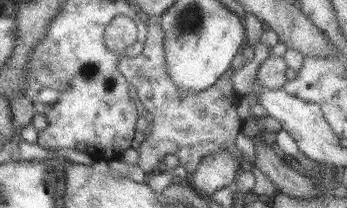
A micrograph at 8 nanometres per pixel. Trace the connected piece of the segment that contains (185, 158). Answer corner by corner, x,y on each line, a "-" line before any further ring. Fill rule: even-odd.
143,16
143,20
147,28
143,51
133,57
122,55
117,66
119,72
128,80
128,84
136,89
137,102
153,116
149,135
140,138
137,149
139,157
133,165
141,170
141,174
150,174
156,171
157,162
162,160
165,154
173,154
178,158
179,165
188,174
192,174
203,156
222,149
231,151
232,155
240,160
241,152
236,150
234,139
241,131
244,120
238,116
237,104
240,97
232,88
230,79
232,73
239,70
245,62
242,58
242,47
229,62
230,68
212,84
212,87
198,92
178,90
166,74
161,18

